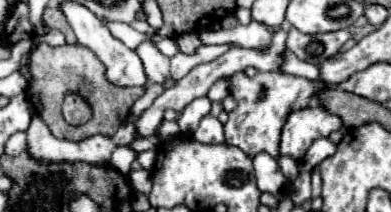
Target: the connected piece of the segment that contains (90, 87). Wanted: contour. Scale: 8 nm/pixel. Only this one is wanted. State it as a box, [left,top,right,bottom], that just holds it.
[27,44,145,140]

